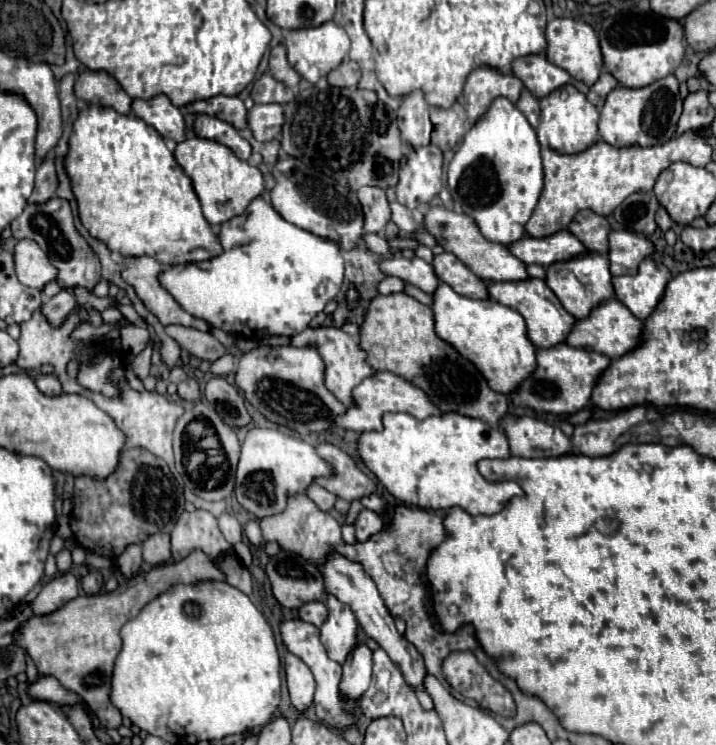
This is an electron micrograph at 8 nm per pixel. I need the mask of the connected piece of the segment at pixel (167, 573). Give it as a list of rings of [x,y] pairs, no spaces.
[[[193,551],[179,563],[165,563],[165,565],[153,567],[147,573],[131,577],[113,593],[83,595],[65,603],[55,613],[31,617],[21,627],[17,645],[23,647],[31,655],[41,675],[51,675],[65,689],[81,695],[83,701],[89,705],[89,709],[97,715],[101,727],[119,729],[121,713],[109,701],[109,693],[111,693],[113,663],[121,651],[121,637],[119,637],[121,627],[129,619],[133,619],[151,599],[155,599],[163,591],[169,591],[173,585],[179,585],[179,583],[195,585],[199,581],[225,581],[225,575],[211,557],[203,555],[203,551]]]

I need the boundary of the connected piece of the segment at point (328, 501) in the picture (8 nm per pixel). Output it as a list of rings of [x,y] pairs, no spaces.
[[[311,483],[309,489],[307,489],[307,497],[315,501],[315,505],[321,509],[321,511],[331,511],[335,501],[337,501],[337,495],[331,495],[327,489],[319,487],[317,483]]]

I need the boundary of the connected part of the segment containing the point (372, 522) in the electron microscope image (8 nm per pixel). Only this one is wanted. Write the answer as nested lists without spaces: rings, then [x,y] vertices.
[[[363,509],[355,521],[355,529],[357,529],[357,539],[359,541],[367,541],[373,533],[379,533],[383,527],[381,517],[375,511]]]

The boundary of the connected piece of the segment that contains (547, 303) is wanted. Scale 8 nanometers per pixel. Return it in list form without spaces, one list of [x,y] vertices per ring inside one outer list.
[[[527,279],[527,281],[511,281],[511,283],[489,283],[489,295],[499,301],[501,305],[507,305],[515,311],[519,311],[527,323],[527,335],[533,341],[535,347],[555,347],[555,343],[563,343],[569,331],[575,327],[577,319],[569,315],[557,295],[547,287],[543,279]]]

